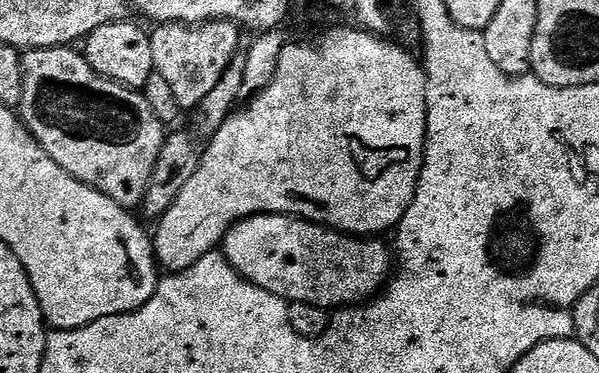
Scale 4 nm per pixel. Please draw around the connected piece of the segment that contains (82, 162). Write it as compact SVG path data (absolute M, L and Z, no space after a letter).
M71 47L29 49L22 54L22 58L23 94L17 112L23 124L39 140L40 147L70 177L92 185L128 211L142 206L153 167L157 167L157 159L165 140L165 126L157 119L157 115L153 115L142 92L97 75L93 67L89 67L82 52Z

